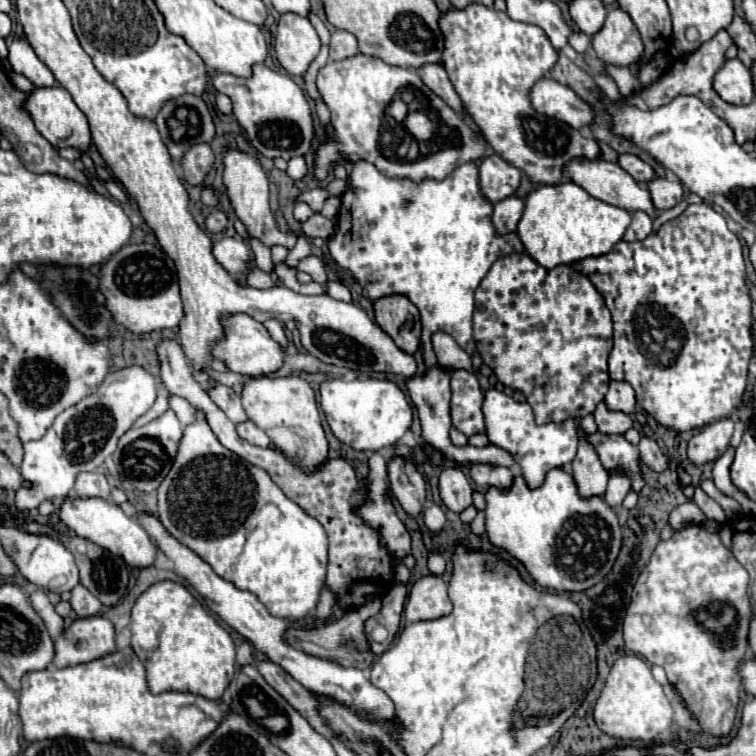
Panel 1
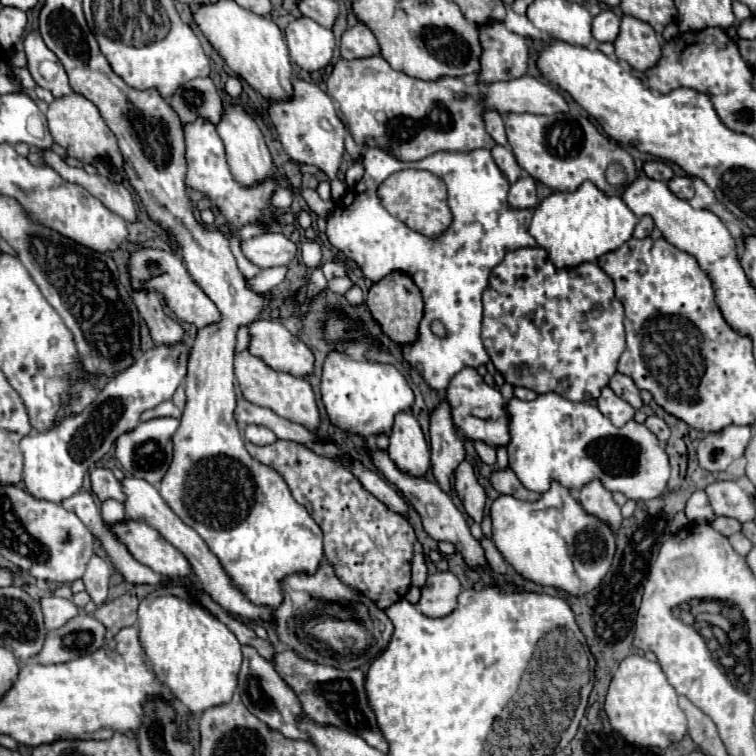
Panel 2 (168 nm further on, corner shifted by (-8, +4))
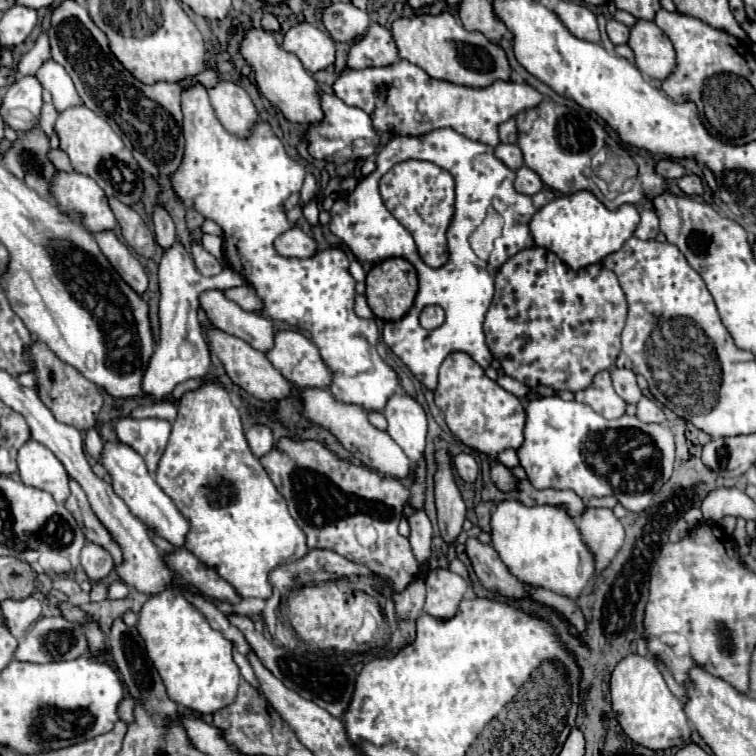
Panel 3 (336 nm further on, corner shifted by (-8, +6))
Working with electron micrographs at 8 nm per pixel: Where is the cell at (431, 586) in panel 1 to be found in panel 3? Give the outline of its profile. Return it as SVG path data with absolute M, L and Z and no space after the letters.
M434 569L428 573L426 577L426 603L424 603L424 611L436 619L448 621L450 617L454 617L458 603L464 599L466 595L466 581L452 573L450 569Z

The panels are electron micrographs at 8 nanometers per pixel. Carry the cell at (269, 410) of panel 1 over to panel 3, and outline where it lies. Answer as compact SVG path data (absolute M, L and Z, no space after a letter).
M216 327L208 329L206 331L206 337L208 337L208 345L210 345L210 351L220 359L220 363L224 365L226 369L226 375L238 385L242 387L246 393L250 393L252 397L256 399L262 399L262 401L280 401L284 397L290 397L290 381L284 379L276 369L274 365L268 361L268 357L264 353L258 353L256 349L252 349L246 341L234 337L234 335L228 335Z

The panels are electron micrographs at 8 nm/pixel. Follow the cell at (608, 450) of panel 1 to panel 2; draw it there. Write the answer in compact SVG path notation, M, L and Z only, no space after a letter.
M554 391L538 395L534 401L512 397L506 403L506 415L510 421L508 467L530 491L544 493L554 479L570 487L570 491L578 491L592 479L600 479L610 491L622 491L634 501L648 501L658 497L666 487L670 475L668 455L658 439L636 421L614 427L598 407L562 399Z

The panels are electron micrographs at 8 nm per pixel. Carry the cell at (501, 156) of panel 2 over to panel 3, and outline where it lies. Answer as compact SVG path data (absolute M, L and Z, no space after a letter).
M500 143L496 147L496 157L512 171L518 171L522 165L524 165L524 159L522 159L522 151L518 145L506 145L506 143Z

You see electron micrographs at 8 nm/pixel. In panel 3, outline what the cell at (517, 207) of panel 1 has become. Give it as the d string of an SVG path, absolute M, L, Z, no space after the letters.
M520 167L518 171L516 171L516 181L514 181L514 187L518 189L518 193L522 193L522 195L534 195L534 193L538 193L542 187L544 187L544 183L542 183L542 179L530 169L530 167Z

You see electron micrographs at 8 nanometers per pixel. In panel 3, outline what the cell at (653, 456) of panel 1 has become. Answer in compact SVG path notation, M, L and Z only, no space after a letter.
M642 397L636 407L638 407L636 417L638 417L640 421L644 421L644 423L664 423L664 421L666 421L662 409L660 409L654 401L650 401L648 397Z

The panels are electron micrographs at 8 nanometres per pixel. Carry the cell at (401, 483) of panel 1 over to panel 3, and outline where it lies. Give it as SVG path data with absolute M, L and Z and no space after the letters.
M394 393L386 407L384 417L388 421L388 435L402 447L412 463L416 463L426 447L426 413L422 405L404 393Z

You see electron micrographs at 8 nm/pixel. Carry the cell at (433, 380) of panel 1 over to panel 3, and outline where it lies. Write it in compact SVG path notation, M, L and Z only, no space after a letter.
M446 449L436 451L436 463L438 463L438 471L434 477L434 493L436 493L438 525L446 545L452 545L462 531L466 507L460 497L460 491L456 489Z

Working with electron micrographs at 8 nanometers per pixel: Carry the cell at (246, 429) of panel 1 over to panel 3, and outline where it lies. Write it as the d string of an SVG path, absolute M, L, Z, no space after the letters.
M254 425L254 427L250 427L250 431L246 433L246 441L248 441L248 445L250 445L250 449L252 449L252 453L254 453L256 457L266 455L266 453L274 447L272 433L270 433L270 429L264 427L264 425Z

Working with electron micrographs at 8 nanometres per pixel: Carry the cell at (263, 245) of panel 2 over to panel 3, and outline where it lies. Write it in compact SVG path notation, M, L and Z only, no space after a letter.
M298 227L282 233L282 237L278 237L278 241L274 245L276 245L276 251L280 255L284 255L284 257L300 257L300 259L312 257L316 253L316 249L318 249L316 241Z

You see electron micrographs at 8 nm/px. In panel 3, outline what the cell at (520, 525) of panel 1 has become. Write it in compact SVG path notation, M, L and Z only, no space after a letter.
M516 499L498 503L492 513L492 547L508 571L522 583L544 587L570 599L578 599L594 575L594 557L584 545L572 517L562 507L526 507Z

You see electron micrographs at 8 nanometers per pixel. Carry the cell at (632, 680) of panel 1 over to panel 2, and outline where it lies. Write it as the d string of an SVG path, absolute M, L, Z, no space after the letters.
M628 655L614 673L606 695L604 711L614 731L620 731L634 745L668 747L686 733L686 715L678 707L678 695L668 683L662 667L642 655Z

